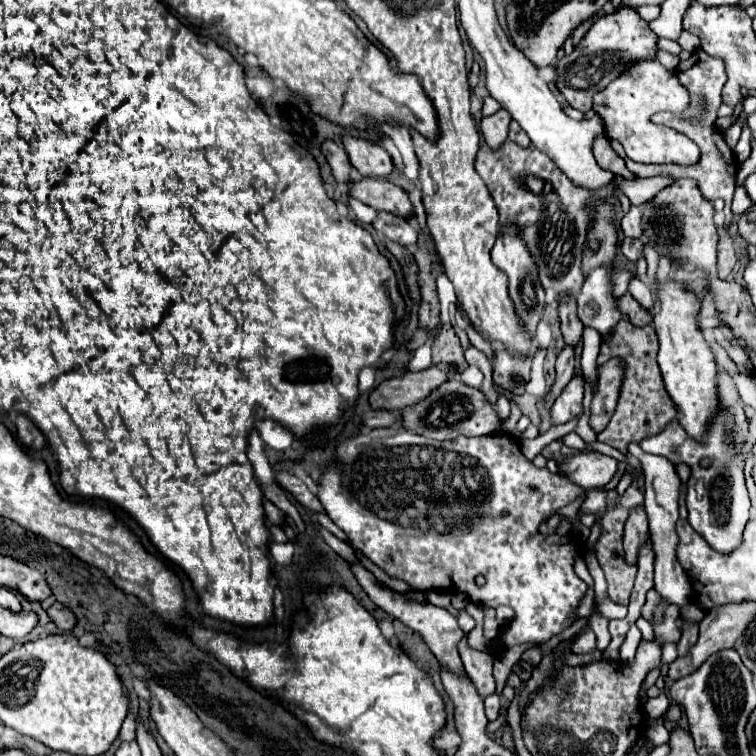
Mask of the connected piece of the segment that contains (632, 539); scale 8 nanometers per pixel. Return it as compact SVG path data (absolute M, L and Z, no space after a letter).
M636 506L630 510L630 516L624 526L624 552L626 552L626 562L636 564L638 556L638 544L646 540L648 536L648 518L644 506Z

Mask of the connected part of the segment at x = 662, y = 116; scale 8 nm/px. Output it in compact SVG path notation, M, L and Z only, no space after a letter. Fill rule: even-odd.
M702 50L694 52L690 56L690 60L682 60L676 68L676 76L680 80L682 86L686 86L690 95L690 105L683 115L677 116L672 112L660 112L654 114L654 122L656 124L663 124L678 132L682 132L684 136L688 136L690 140L694 140L694 144L700 148L700 160L692 166L680 166L680 164L670 164L670 166L646 166L646 164L636 164L626 156L623 146L617 141L611 141L611 146L614 151L624 159L626 168L630 172L634 172L636 176L660 176L660 174L670 174L670 176L678 176L678 178L694 178L702 190L702 194L706 196L706 200L716 200L722 198L726 202L726 222L724 228L730 226L732 220L732 212L730 212L730 202L732 202L732 194L734 194L734 180L736 180L736 170L738 170L738 162L734 158L734 152L728 148L728 144L724 142L722 132L716 128L716 112L722 106L722 86L727 81L726 70L724 70L724 62L704 54Z

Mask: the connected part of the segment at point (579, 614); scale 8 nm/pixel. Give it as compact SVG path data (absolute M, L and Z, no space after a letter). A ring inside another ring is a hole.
M590 586L576 608L576 618L588 618L592 614L592 610L594 610L594 588Z

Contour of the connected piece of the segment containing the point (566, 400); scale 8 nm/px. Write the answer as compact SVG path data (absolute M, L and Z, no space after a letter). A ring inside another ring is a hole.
M574 376L570 384L562 390L562 396L552 406L552 424L560 426L572 418L582 416L582 396L584 396L584 380Z

